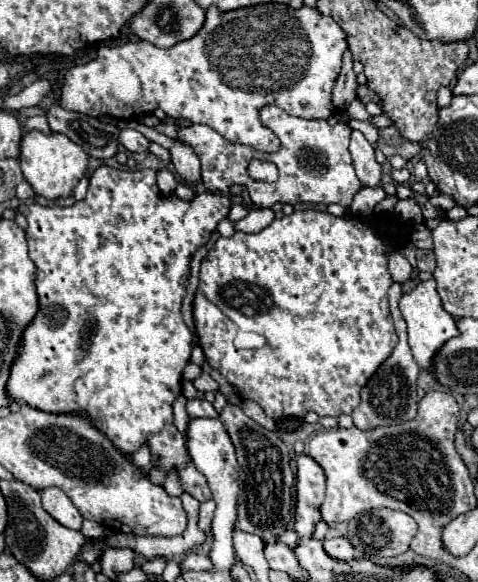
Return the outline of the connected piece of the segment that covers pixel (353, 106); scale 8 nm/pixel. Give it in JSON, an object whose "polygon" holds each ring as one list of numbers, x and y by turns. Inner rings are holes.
{"polygon":[[355,98,355,100,353,100,349,106,347,106,347,114,349,114,349,118,355,118,355,120,373,122,373,118,371,118,371,116,367,116,365,104,363,104,359,98]]}

